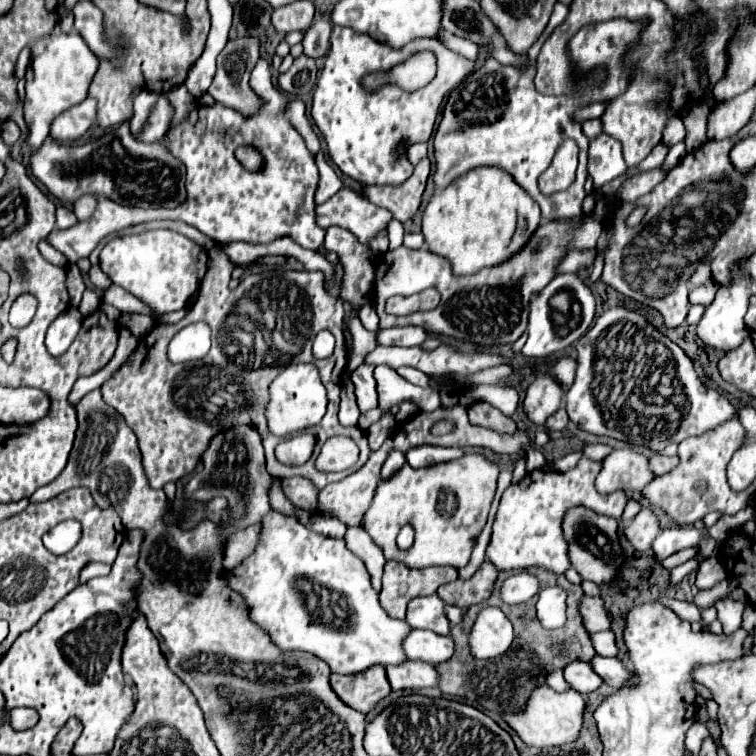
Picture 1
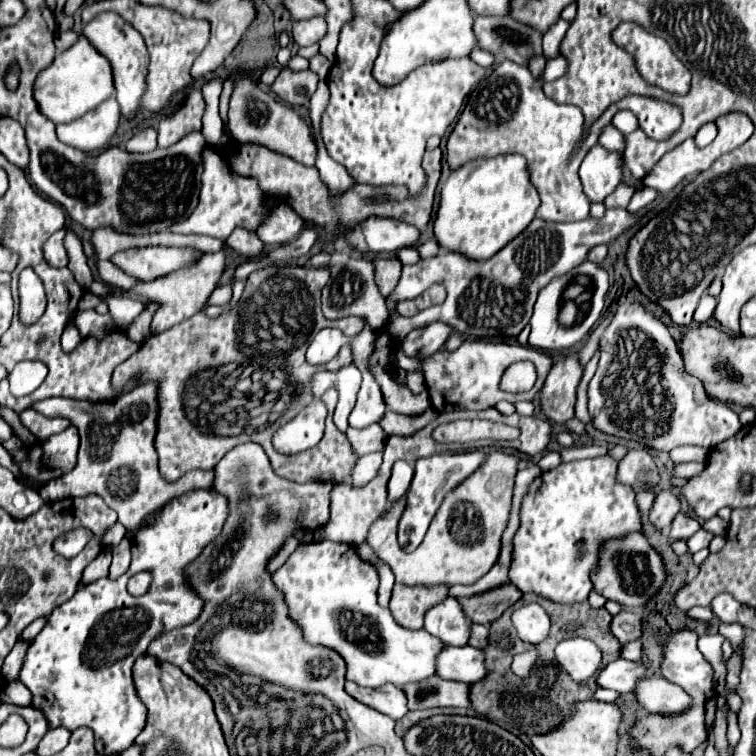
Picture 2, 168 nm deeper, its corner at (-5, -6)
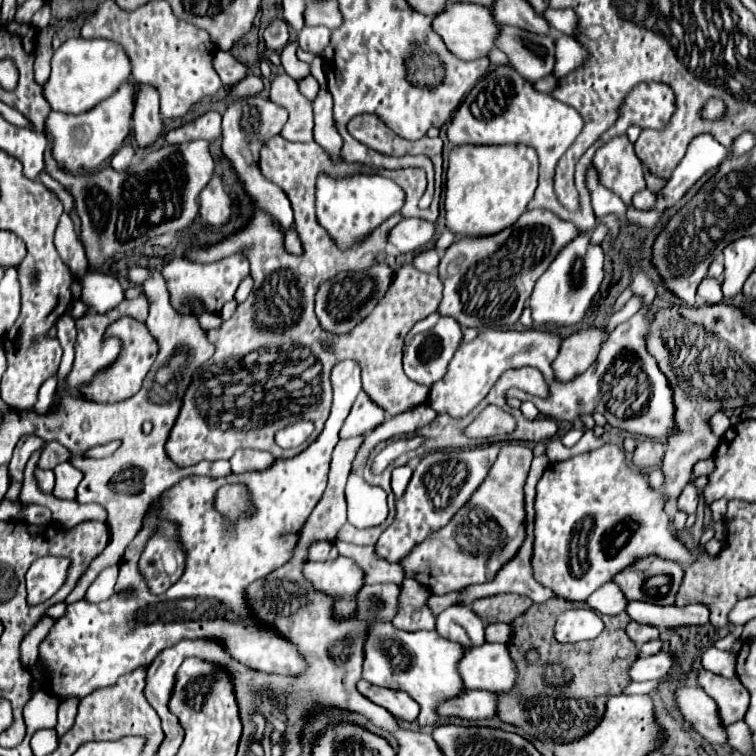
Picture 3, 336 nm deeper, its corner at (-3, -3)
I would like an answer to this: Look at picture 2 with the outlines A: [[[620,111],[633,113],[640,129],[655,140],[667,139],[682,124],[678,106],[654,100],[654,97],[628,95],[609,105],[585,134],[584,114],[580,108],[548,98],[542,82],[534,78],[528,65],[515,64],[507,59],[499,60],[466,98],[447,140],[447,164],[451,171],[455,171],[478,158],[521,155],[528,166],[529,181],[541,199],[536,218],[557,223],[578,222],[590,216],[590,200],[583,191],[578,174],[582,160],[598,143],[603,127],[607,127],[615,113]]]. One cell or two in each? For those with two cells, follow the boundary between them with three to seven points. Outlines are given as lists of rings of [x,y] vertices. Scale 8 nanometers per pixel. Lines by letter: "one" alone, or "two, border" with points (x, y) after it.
A: one

